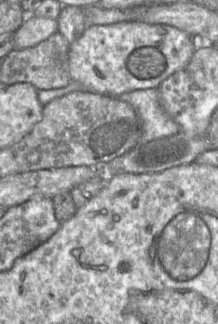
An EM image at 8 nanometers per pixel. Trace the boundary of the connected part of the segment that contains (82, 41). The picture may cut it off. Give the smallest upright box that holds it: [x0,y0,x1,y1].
[69,21,199,97]

